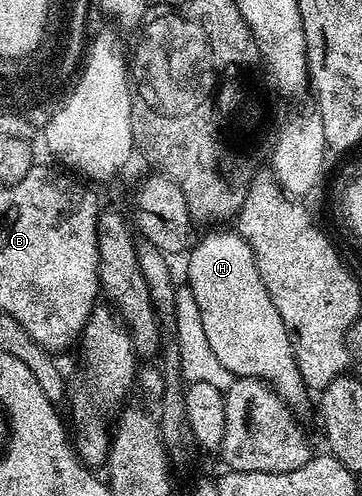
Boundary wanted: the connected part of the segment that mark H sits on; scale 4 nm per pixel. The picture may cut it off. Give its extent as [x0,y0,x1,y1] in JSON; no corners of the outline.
[189,232,307,407]

